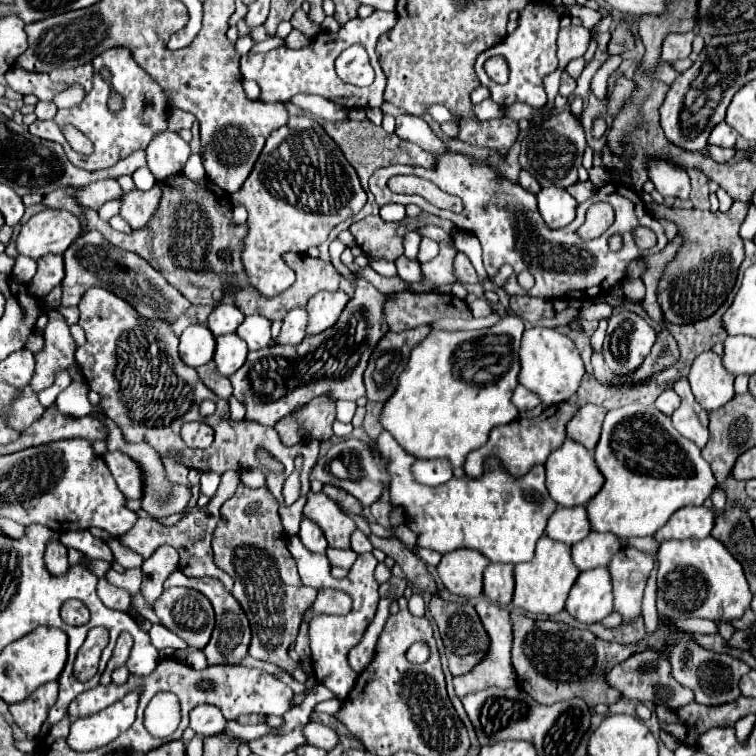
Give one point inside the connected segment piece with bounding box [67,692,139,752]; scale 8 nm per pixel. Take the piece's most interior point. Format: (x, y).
(101, 728)

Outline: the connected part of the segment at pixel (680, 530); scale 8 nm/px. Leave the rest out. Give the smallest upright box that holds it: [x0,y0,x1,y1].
[655,506,715,542]

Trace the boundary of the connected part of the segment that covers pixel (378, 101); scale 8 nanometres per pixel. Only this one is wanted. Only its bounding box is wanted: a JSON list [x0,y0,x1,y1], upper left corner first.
[241,10,397,108]

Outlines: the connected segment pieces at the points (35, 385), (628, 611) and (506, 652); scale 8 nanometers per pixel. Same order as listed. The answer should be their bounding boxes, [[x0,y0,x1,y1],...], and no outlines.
[[31,310,75,393],[609,548,653,624],[453,600,515,698]]

